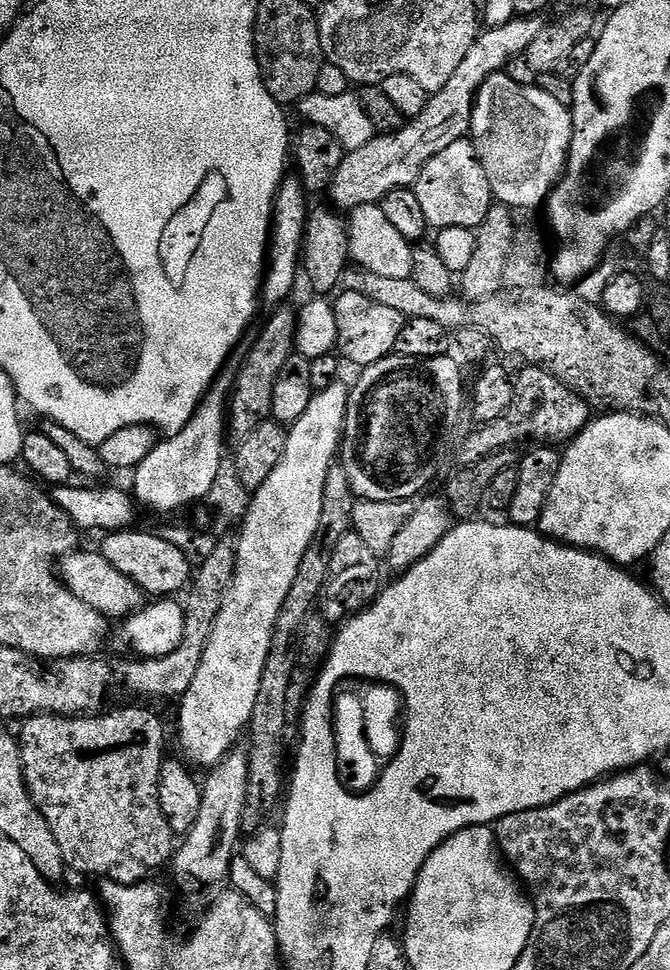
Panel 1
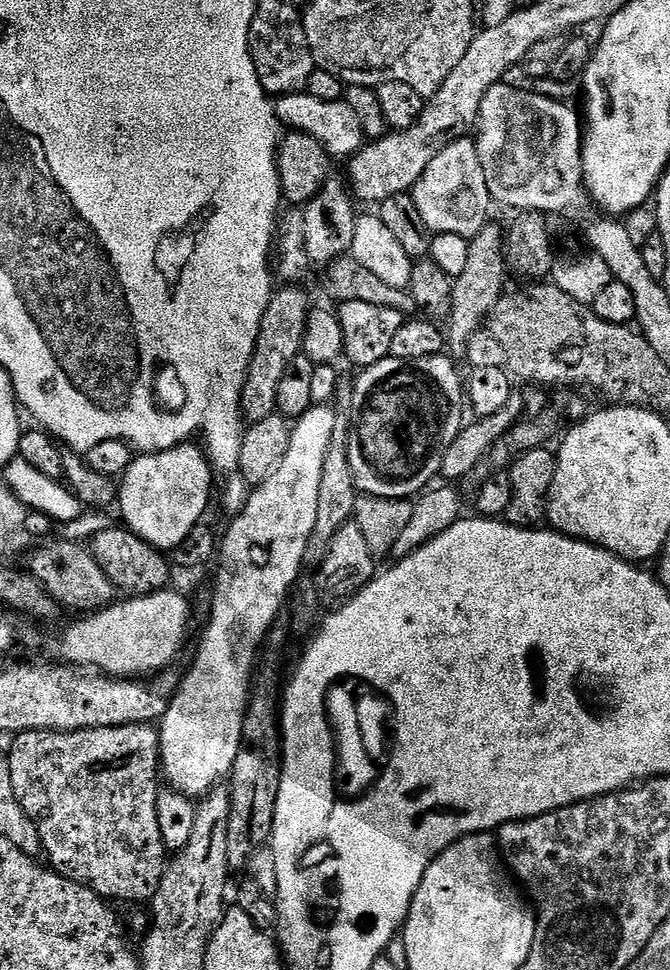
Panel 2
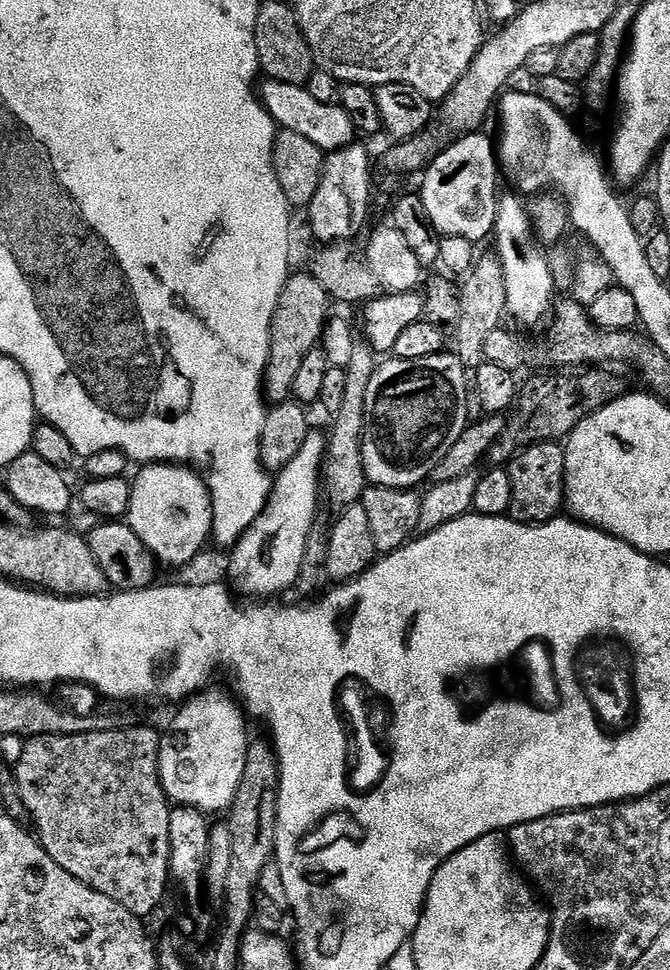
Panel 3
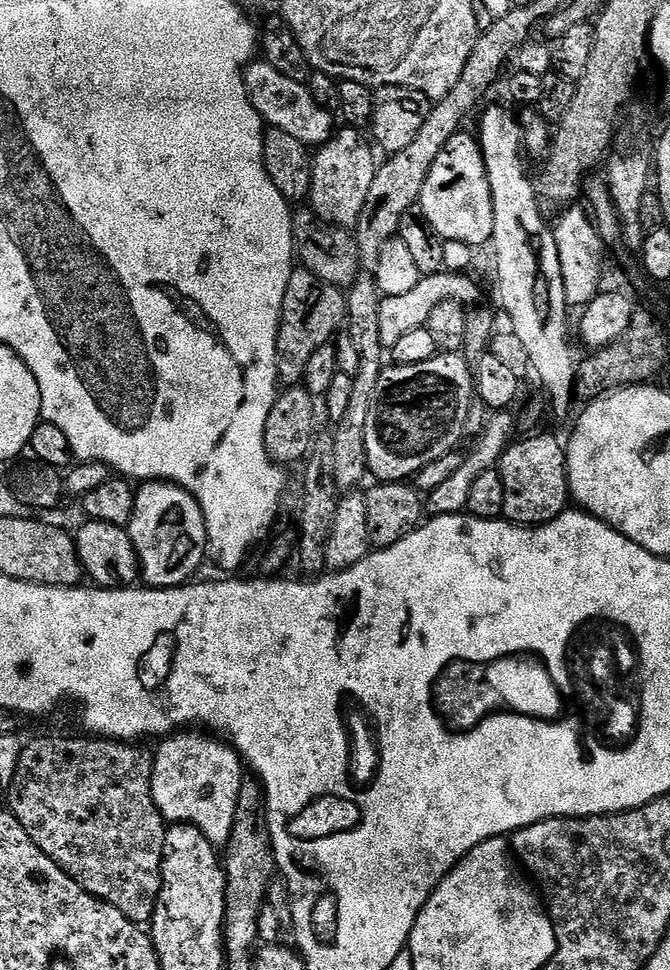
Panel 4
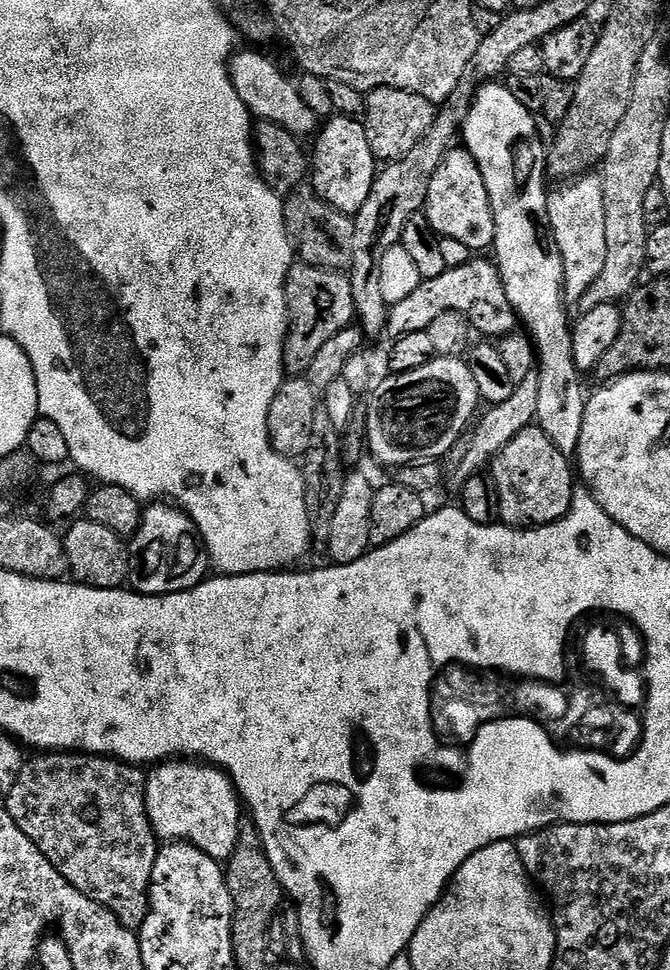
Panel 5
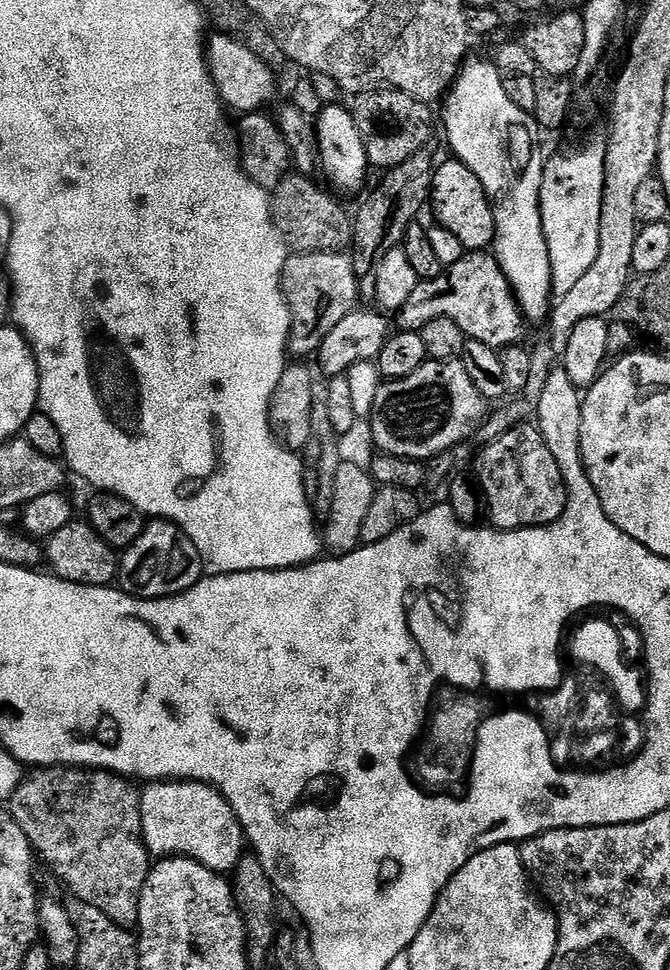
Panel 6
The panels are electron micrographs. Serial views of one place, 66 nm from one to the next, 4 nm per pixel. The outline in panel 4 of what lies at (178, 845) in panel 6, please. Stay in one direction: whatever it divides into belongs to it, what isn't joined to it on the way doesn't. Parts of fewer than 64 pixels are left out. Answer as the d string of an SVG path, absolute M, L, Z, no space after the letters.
M177 730L157 744L152 757L152 793L165 821L169 825L191 824L214 846L227 845L234 830L238 794L246 779L240 753L231 743L200 730Z

